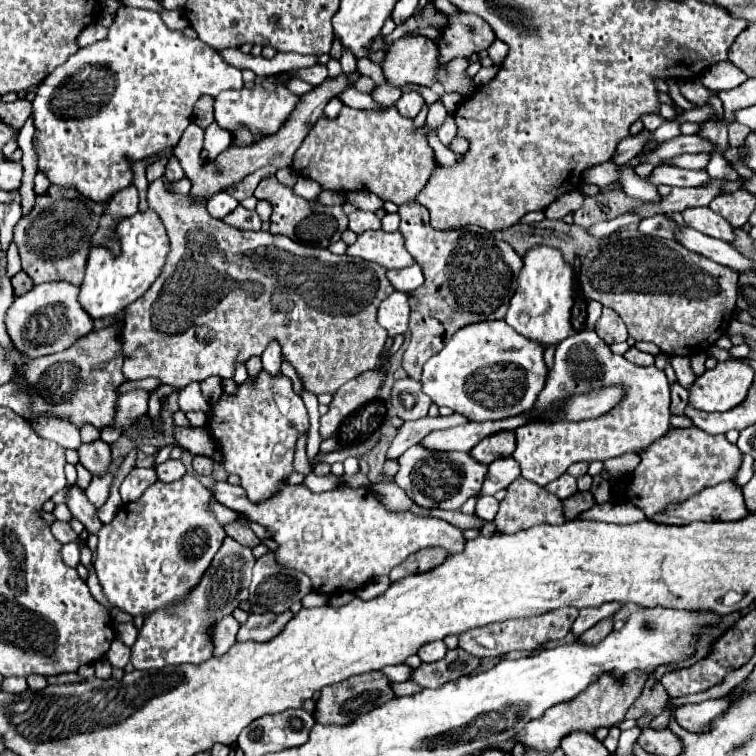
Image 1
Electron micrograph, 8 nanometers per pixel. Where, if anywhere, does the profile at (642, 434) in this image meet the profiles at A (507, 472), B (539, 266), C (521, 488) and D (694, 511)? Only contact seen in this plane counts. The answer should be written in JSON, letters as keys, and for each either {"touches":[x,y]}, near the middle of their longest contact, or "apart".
{"A":{"touches":[518,463]},"B":{"touches":[564,338]},"C":{"touches":[532,481]},"D":"apart"}

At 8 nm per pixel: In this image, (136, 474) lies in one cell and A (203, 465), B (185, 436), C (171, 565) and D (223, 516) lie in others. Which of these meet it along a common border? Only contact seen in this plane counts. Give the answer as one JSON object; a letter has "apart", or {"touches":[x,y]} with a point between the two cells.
{"A":"apart","B":"apart","C":{"touches":[141,493]},"D":"apart"}

